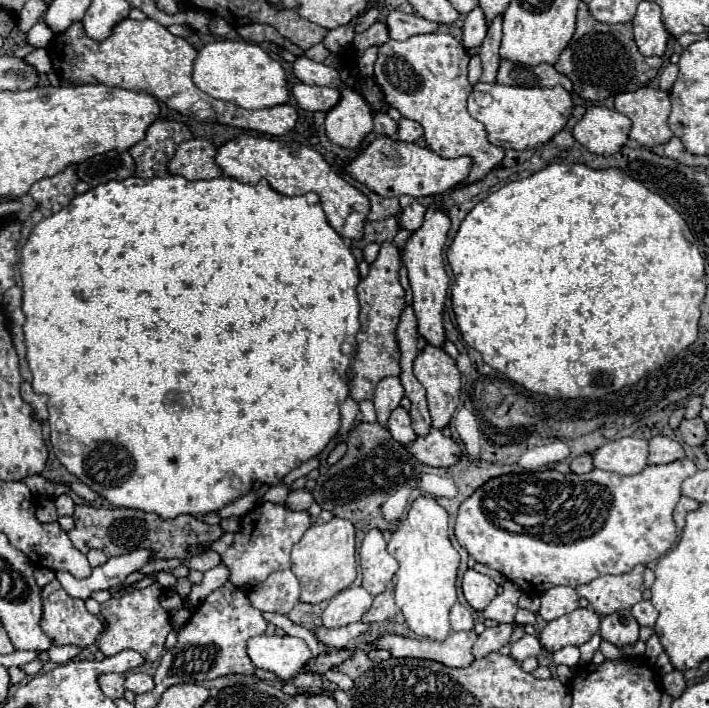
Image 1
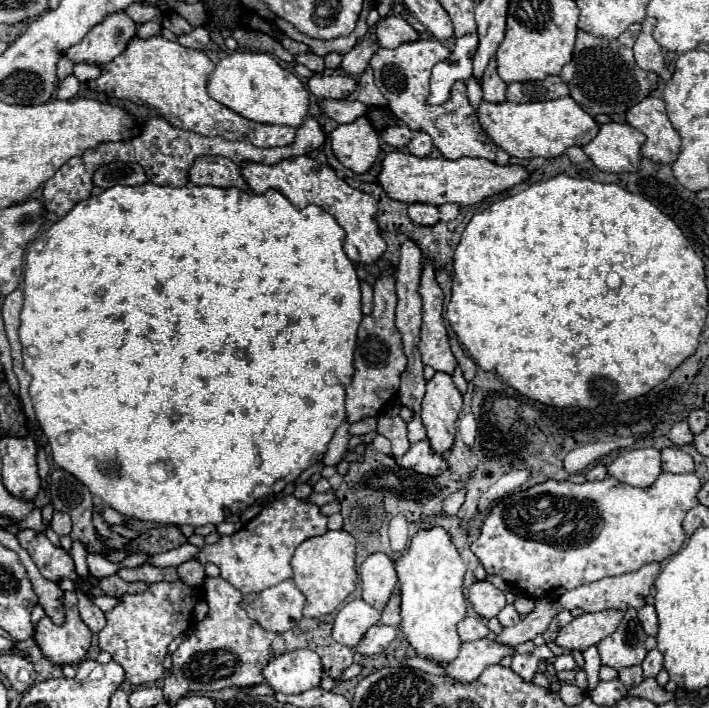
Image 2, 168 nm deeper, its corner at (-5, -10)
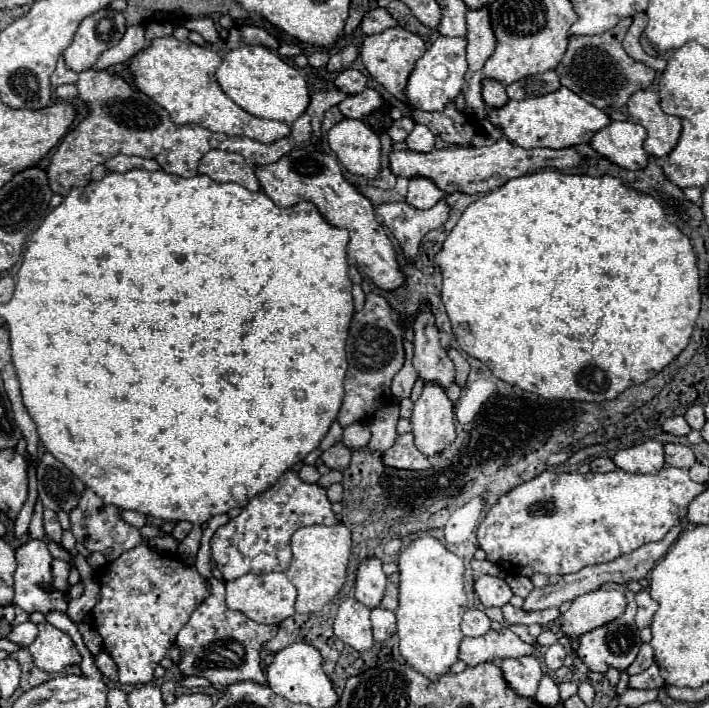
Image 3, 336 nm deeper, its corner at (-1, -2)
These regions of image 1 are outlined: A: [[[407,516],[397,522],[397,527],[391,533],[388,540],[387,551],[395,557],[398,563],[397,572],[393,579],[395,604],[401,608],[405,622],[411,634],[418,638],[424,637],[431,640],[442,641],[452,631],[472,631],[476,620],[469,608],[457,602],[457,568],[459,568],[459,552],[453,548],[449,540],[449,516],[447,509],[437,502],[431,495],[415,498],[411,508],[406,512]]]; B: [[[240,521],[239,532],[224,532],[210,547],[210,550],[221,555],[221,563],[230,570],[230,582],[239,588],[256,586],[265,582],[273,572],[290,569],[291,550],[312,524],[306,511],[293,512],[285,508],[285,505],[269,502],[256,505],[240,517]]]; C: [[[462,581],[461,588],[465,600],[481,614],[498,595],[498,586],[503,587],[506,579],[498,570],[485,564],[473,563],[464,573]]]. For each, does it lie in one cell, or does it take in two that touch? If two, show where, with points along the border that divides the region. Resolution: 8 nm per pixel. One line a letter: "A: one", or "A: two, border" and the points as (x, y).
A: two, border (457, 602), (448, 612), (449, 624), (452, 630)
B: one
C: two, border (472, 565), (476, 570), (488, 575), (498, 585)

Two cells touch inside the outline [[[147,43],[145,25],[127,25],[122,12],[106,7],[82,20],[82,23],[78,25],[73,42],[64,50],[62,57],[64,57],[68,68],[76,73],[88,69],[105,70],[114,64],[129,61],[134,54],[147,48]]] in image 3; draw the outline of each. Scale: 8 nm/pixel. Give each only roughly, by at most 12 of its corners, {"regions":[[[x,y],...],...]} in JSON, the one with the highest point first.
{"regions":[[[106,7],[82,20],[62,57],[76,73],[91,69],[126,30]],[[127,25],[120,42],[102,52],[91,69],[127,62],[147,48],[145,25]]]}

